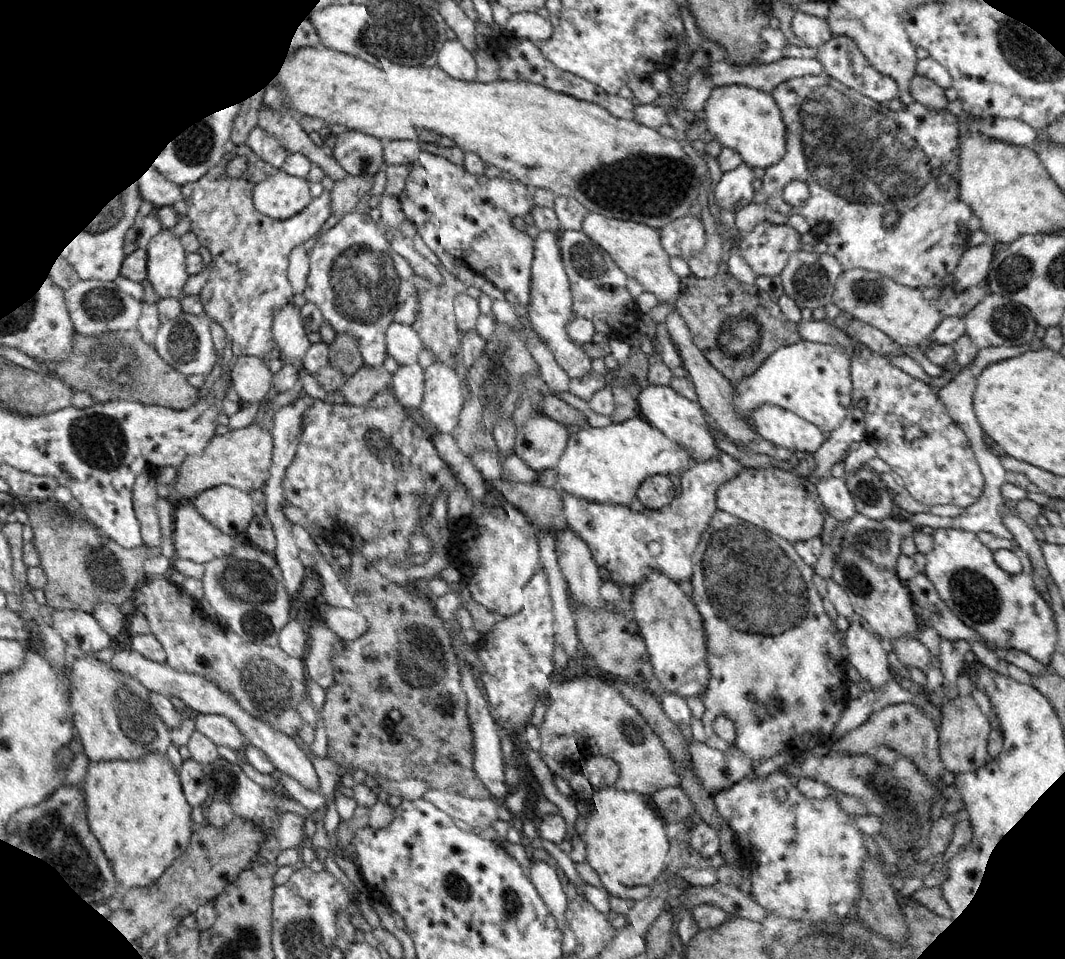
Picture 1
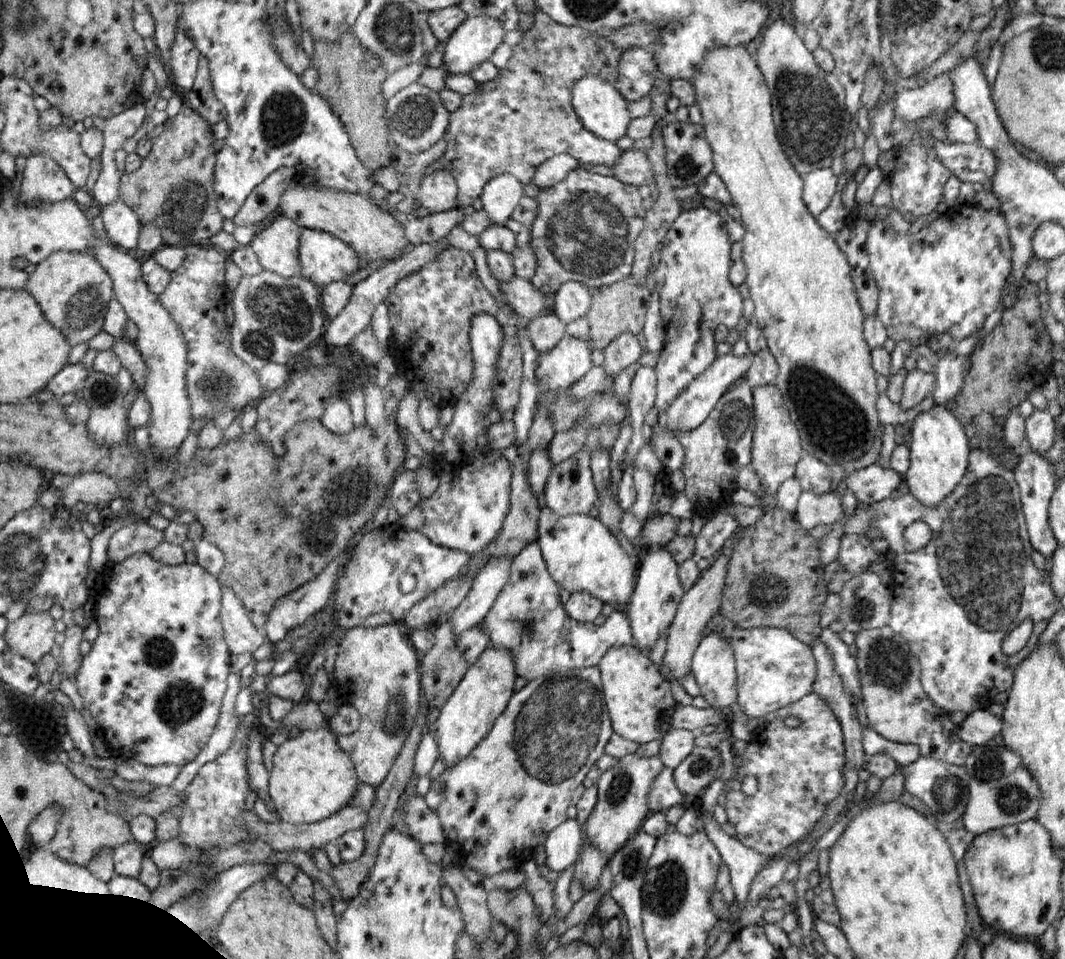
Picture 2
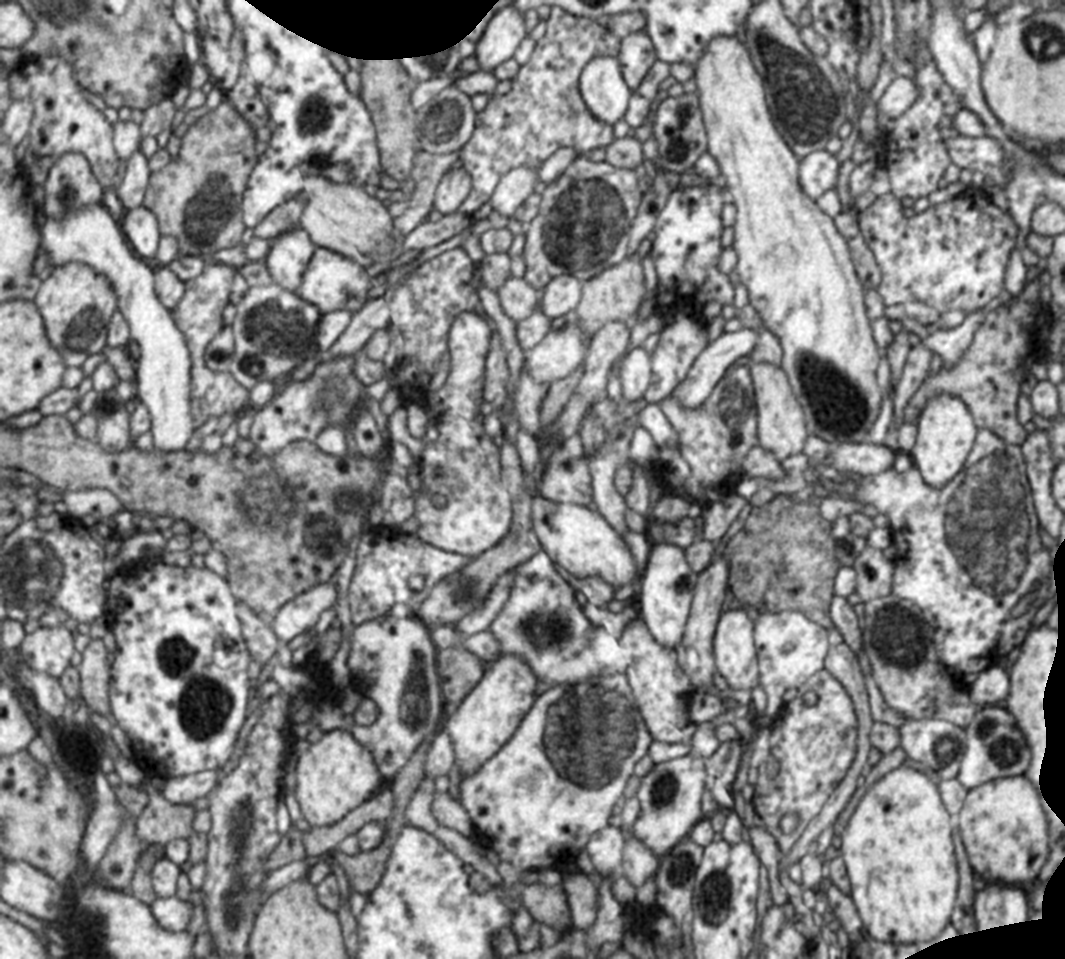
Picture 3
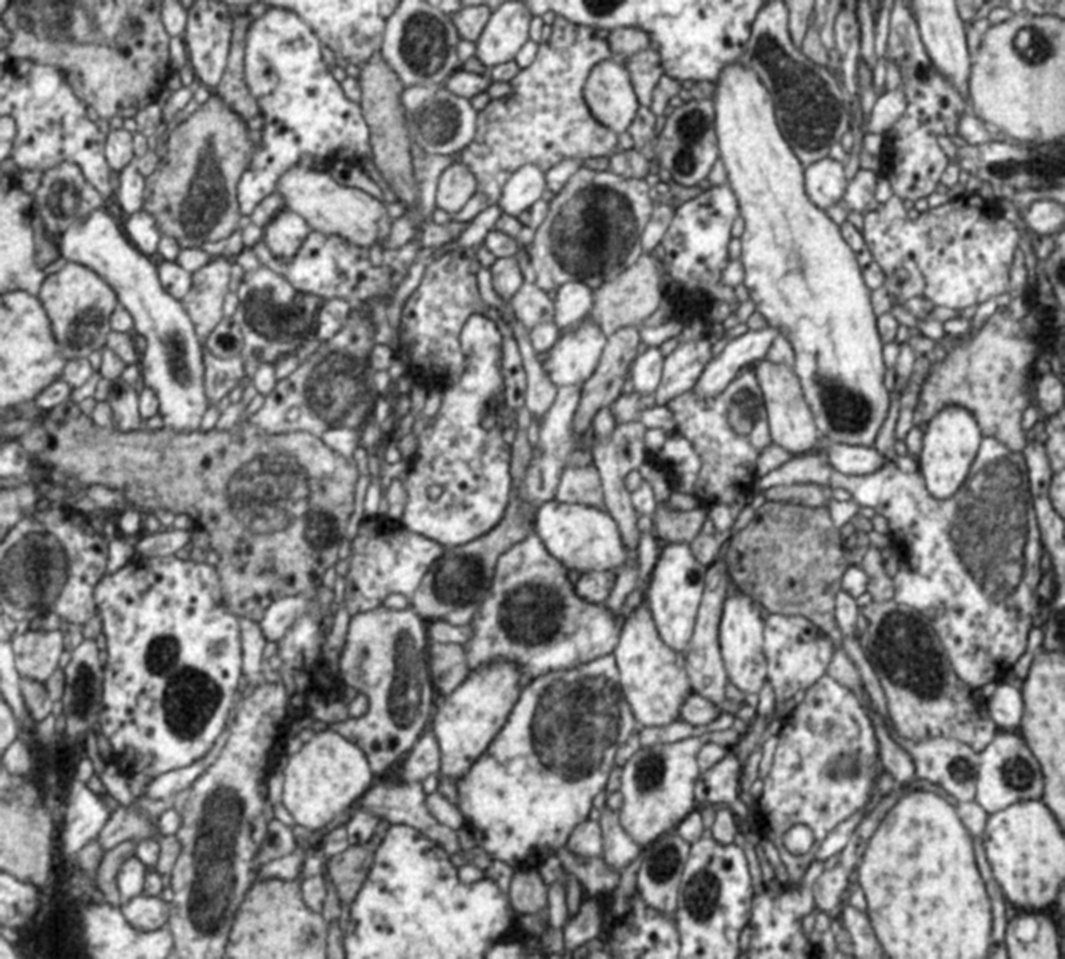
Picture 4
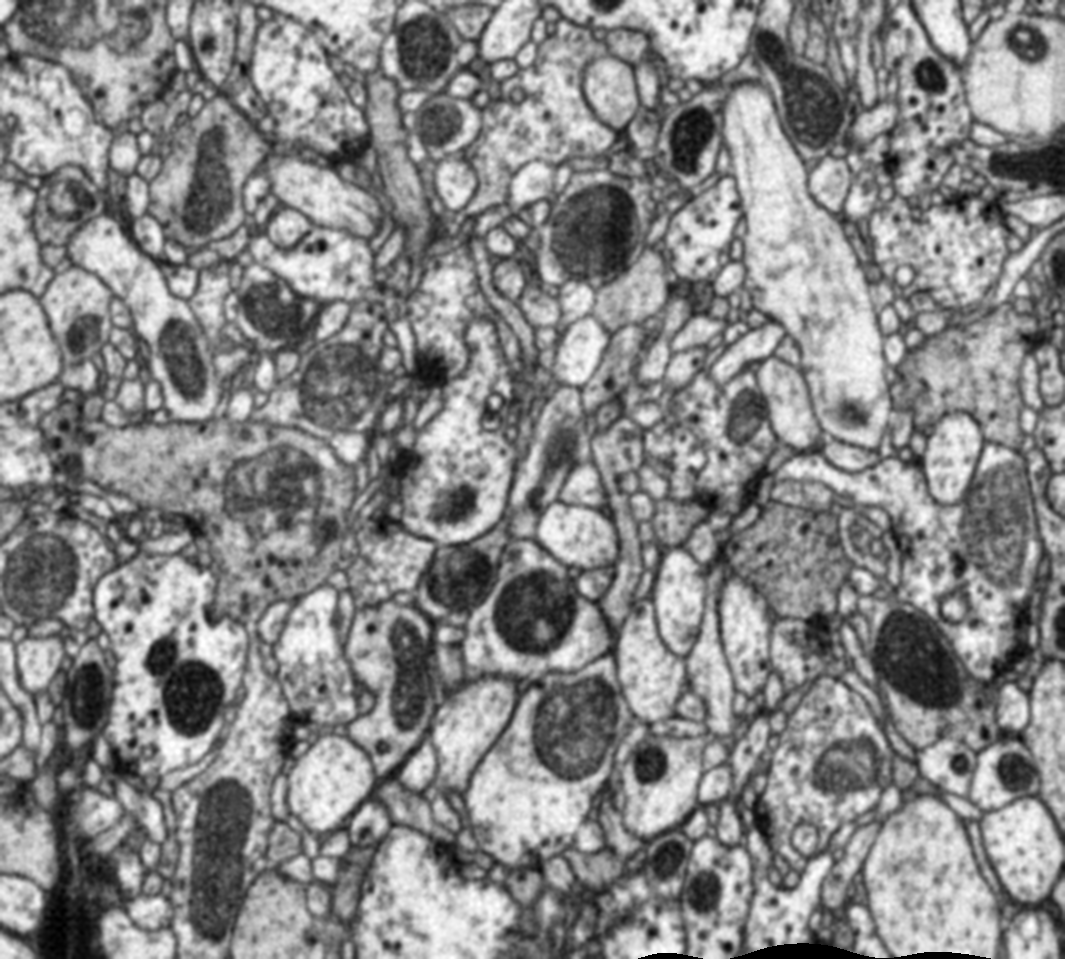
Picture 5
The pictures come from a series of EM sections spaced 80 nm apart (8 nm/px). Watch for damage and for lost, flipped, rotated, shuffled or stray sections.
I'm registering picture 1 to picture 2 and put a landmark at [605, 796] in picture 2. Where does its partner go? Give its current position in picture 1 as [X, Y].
[851, 584]

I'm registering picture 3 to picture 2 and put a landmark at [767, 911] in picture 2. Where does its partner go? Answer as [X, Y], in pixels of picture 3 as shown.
[797, 911]

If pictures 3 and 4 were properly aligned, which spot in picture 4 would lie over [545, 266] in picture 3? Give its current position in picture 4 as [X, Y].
[553, 272]

